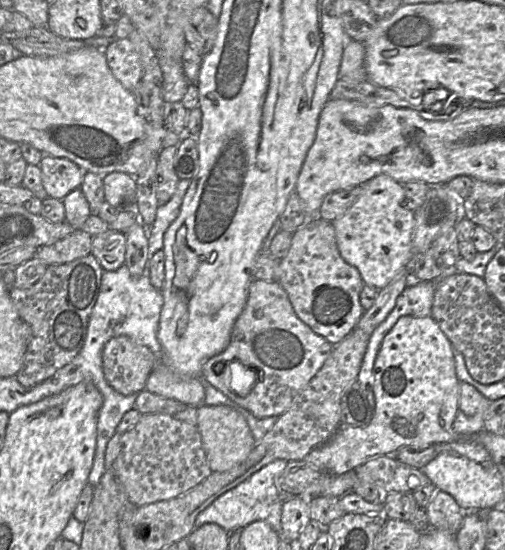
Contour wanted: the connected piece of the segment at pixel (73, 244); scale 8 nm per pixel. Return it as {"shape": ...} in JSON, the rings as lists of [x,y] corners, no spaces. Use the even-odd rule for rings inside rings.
{"shape":[[[76,230],[53,244],[39,247],[33,257],[39,258],[47,266],[64,264],[91,254],[92,240],[93,236],[89,233]]]}

